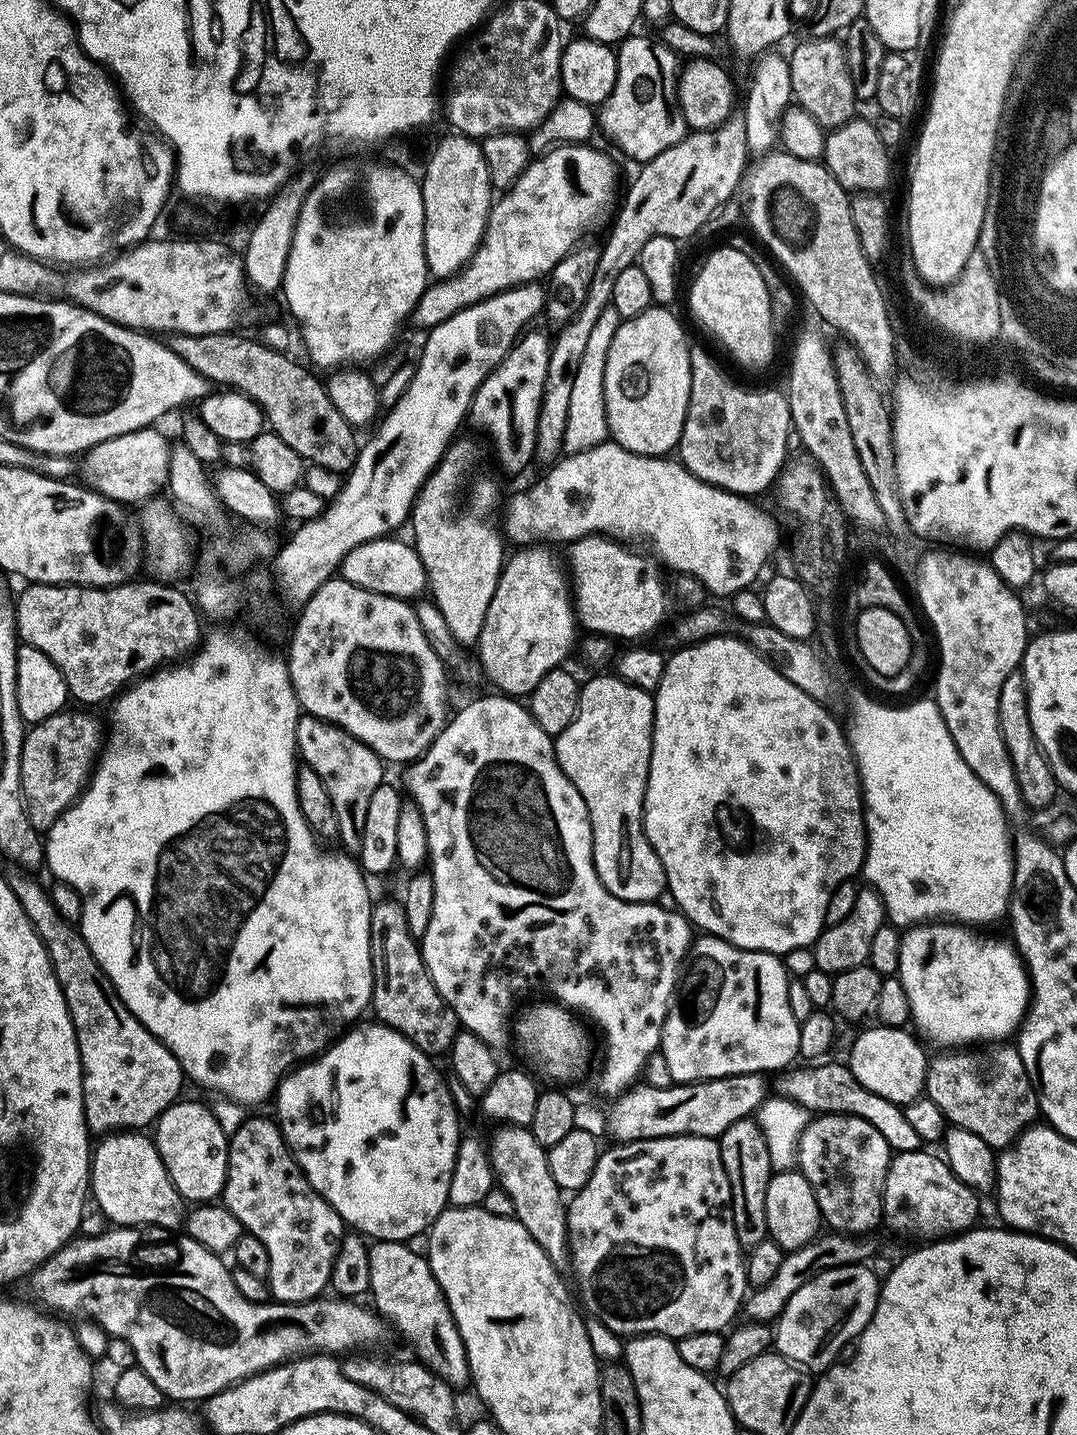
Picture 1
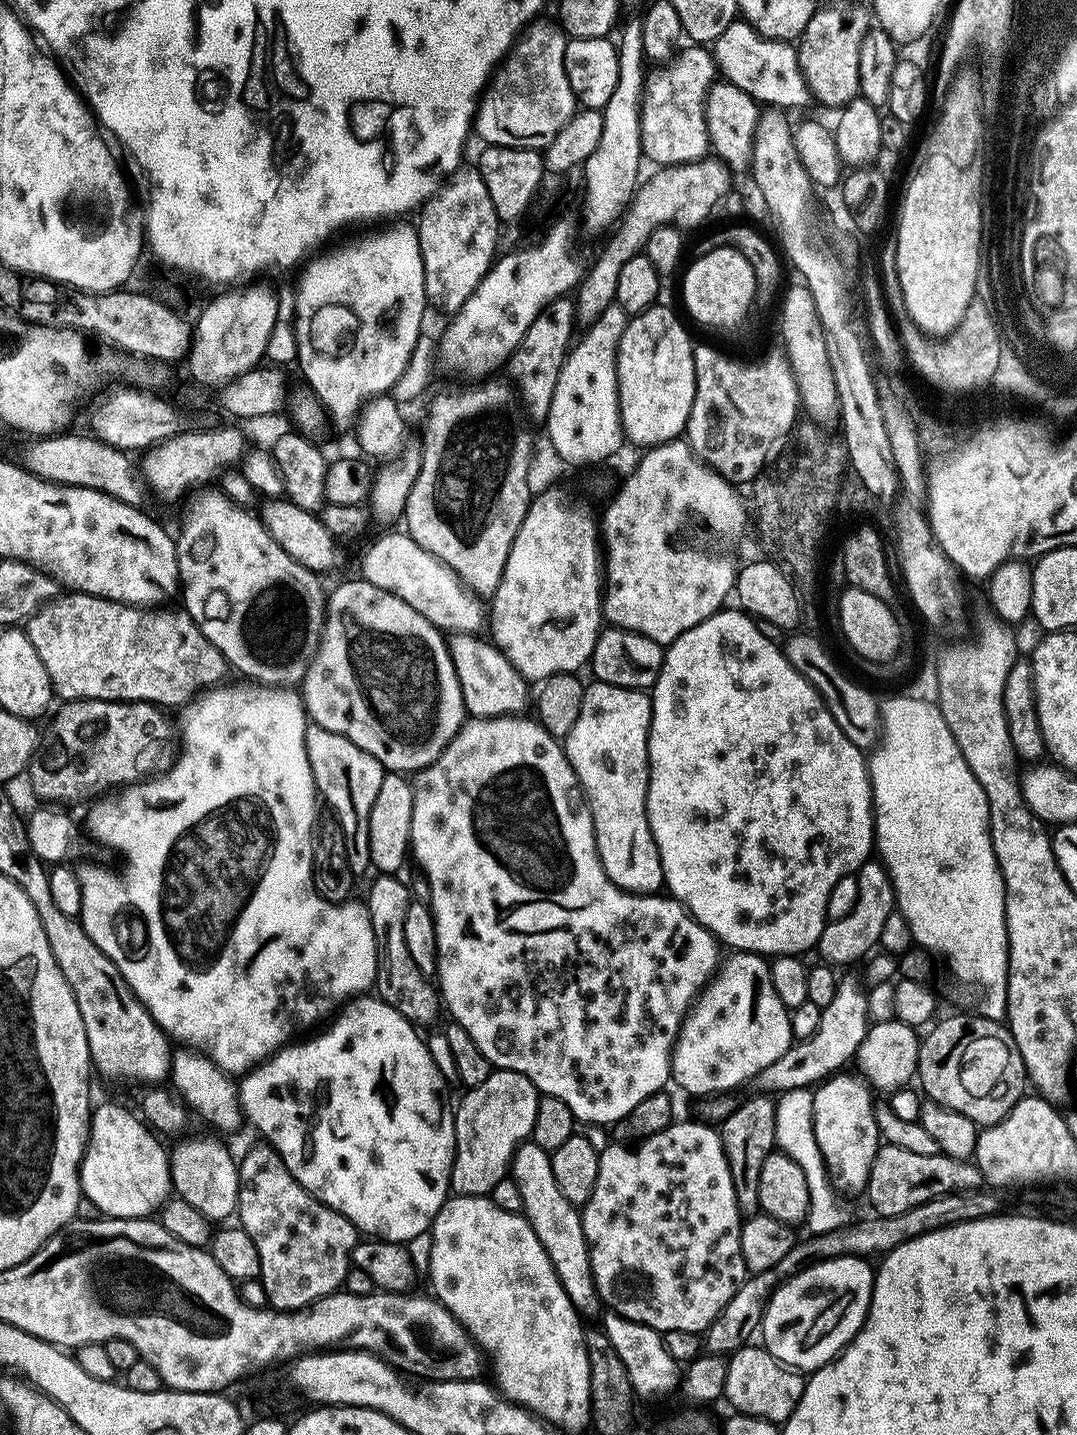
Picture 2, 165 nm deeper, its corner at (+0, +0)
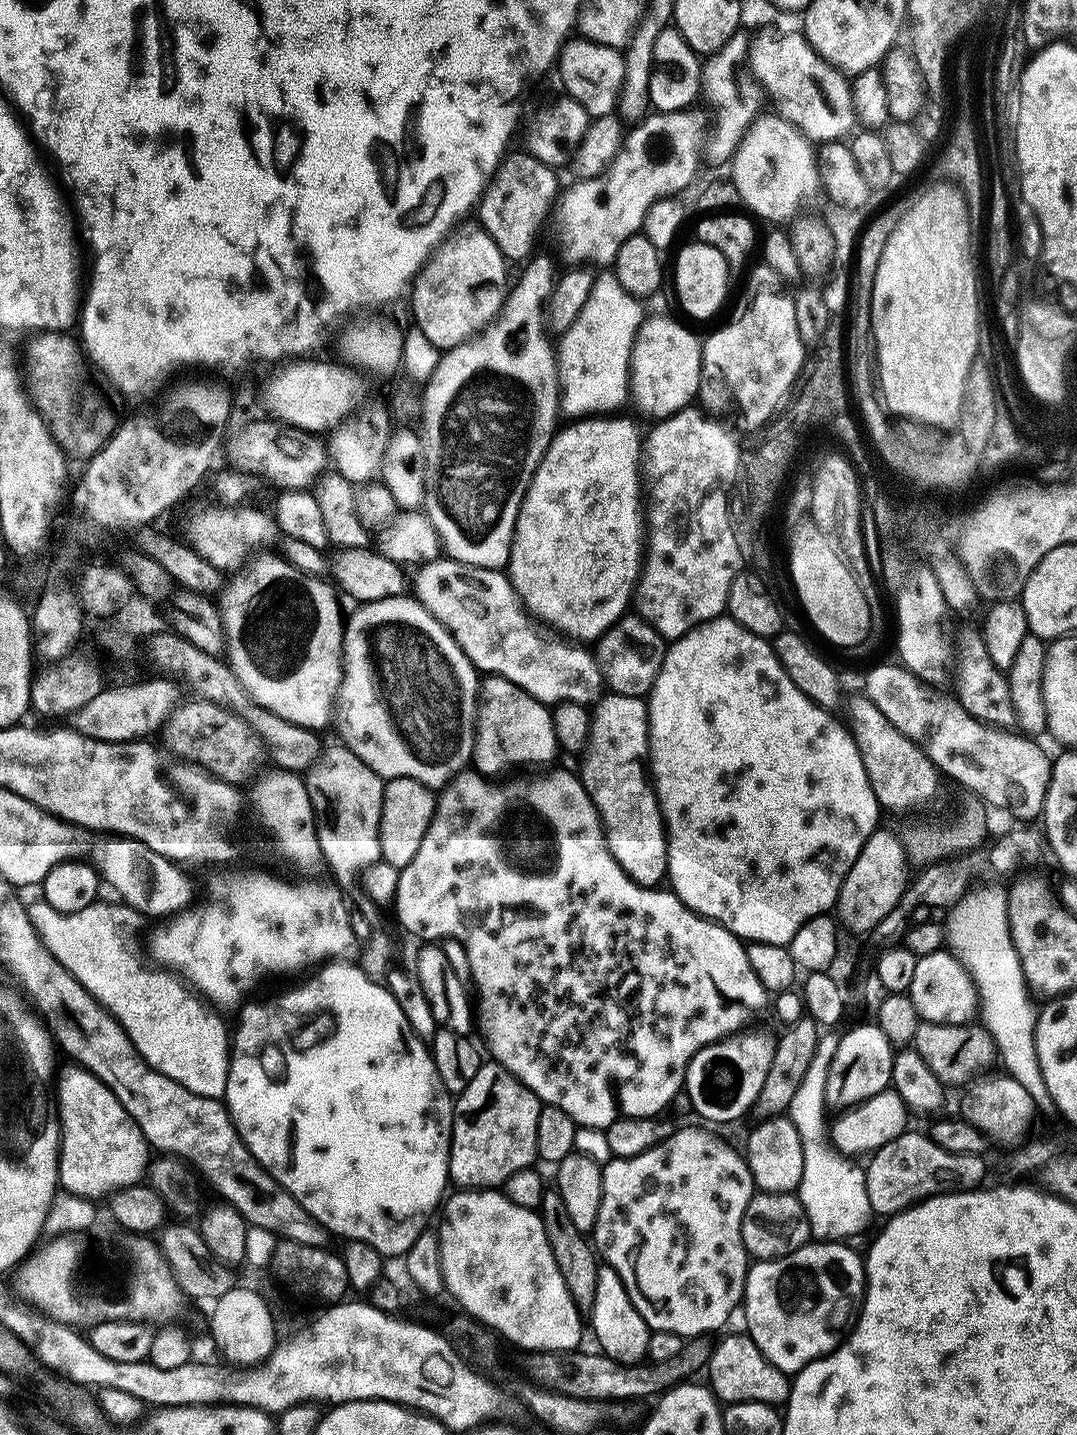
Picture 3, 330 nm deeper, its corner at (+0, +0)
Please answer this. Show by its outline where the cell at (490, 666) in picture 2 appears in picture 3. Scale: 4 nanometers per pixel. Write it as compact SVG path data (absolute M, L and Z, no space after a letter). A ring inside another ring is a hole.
M501 676L483 677L476 709L476 749L472 752L475 769L496 774L511 764L548 764L558 753L549 705L535 700L526 690Z

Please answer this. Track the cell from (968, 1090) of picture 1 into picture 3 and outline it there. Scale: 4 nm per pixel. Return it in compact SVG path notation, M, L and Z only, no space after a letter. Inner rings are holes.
M976 1022L967 1024L917 1023L914 1051L926 1062L926 1066L930 1066L930 1070L934 1070L936 1077L945 1086L971 1085L977 1078L983 1077L987 1073L984 1071L992 1063L995 1065L998 1060L996 1043L992 1040L992 1036L987 1028Z

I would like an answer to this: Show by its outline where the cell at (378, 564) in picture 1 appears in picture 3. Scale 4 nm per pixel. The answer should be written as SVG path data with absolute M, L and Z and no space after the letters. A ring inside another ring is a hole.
M437 558L421 563L415 572L415 599L419 600L426 611L455 638L466 658L470 658L470 662L481 673L506 678L529 692L535 700L549 706L555 706L562 700L591 705L601 695L602 681L595 655L589 649L588 652L584 649L587 647L573 646L559 639L548 640L543 644L539 634L532 629L533 621L522 607L511 579L503 571L495 568L476 568L472 564L463 564L461 560L451 558Z

